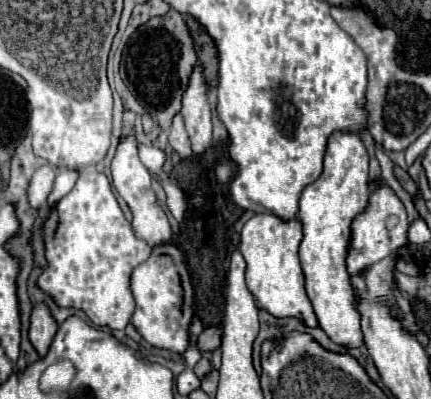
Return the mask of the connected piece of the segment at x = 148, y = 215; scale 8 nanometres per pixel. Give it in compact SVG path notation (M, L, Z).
M136 134L122 136L112 160L112 184L118 190L118 194L126 200L126 204L132 210L132 230L136 238L144 240L150 246L160 246L160 244L172 241L172 228L164 210L158 204L158 196L152 190L152 178L150 172L144 168L144 164L138 158L138 140Z

